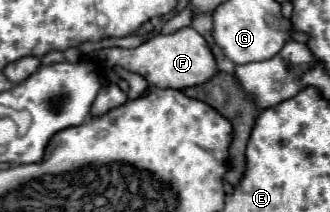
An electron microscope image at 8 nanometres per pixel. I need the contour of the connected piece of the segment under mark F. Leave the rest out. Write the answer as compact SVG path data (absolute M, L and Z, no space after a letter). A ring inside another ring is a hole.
M184 27L172 35L156 35L136 49L118 49L118 47L116 49L102 49L96 53L96 57L100 57L106 67L120 65L128 71L140 73L152 87L186 89L186 87L206 83L218 71L210 45L192 27Z

